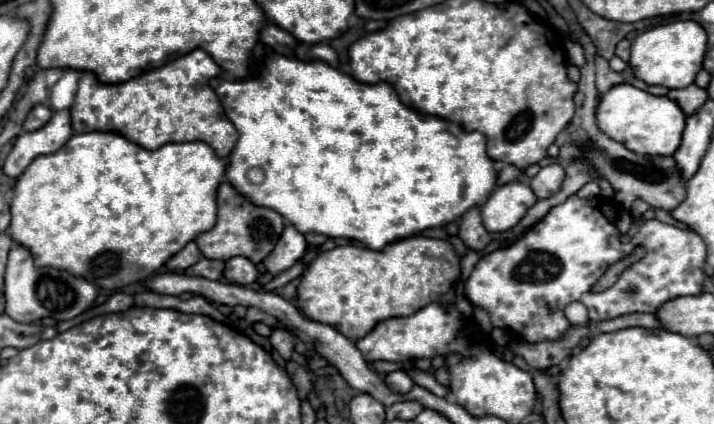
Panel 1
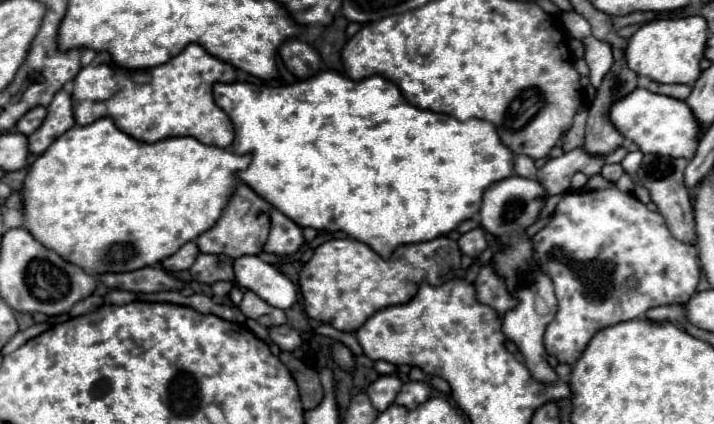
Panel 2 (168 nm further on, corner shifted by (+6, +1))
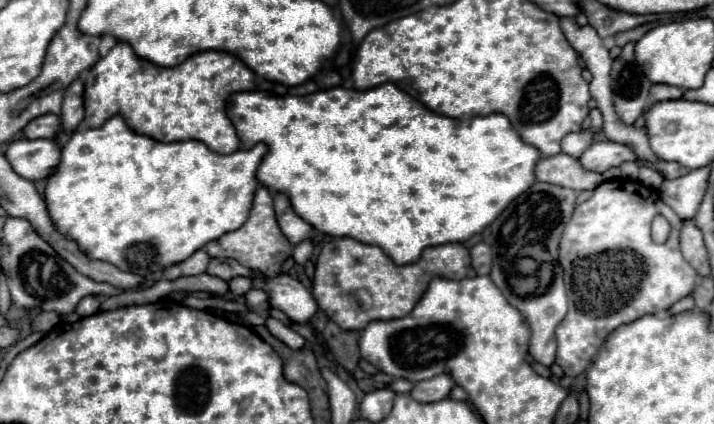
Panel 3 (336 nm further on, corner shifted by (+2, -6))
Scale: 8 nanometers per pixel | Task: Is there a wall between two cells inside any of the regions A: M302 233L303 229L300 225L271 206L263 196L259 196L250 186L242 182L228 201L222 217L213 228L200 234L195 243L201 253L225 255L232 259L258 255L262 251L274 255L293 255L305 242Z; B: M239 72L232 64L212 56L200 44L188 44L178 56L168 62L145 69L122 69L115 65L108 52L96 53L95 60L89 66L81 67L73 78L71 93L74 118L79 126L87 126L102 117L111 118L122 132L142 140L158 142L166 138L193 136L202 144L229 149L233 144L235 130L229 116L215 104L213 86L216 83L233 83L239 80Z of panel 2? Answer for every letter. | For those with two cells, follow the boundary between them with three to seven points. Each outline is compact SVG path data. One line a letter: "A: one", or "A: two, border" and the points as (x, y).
A: two, border (273, 207), (270, 210), (270, 231), (263, 246), (264, 250)
B: one

